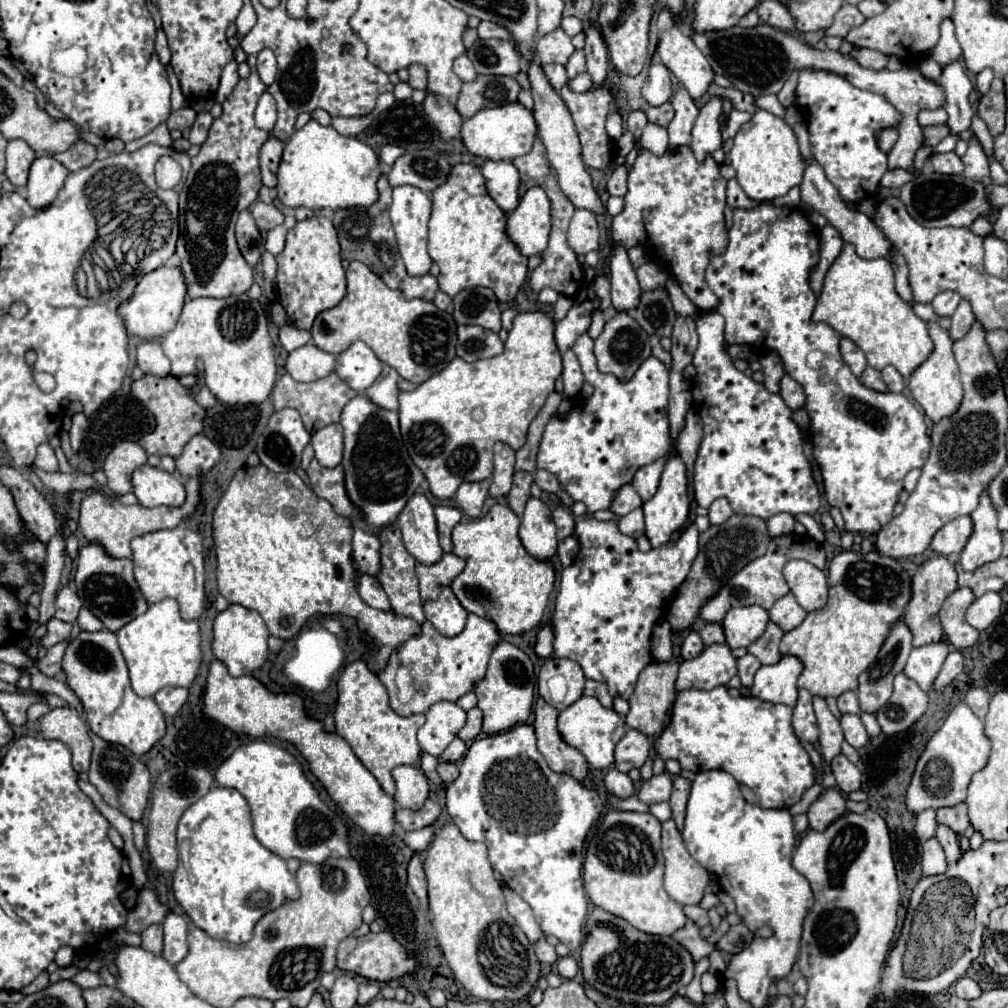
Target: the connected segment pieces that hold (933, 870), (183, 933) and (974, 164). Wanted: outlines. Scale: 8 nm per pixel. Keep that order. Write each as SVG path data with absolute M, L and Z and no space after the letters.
M929 838L923 844L923 876L943 874L947 870L947 860L937 838Z
M169 912L163 922L163 930L163 958L175 966L187 956L187 922L183 920L183 916Z
M977 138L969 140L969 150L967 154L961 158L963 164L965 164L965 176L971 178L971 180L979 180L981 184L991 184L991 178L989 178L989 162L987 162L987 156L981 148L981 144L977 142Z

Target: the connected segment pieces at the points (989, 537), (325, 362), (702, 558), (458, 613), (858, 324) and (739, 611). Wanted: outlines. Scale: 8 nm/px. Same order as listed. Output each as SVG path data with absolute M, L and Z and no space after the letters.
M987 490L981 492L979 506L969 516L973 520L973 534L969 536L959 556L959 564L967 572L1001 556L1001 532L997 528L995 508L991 508L991 498L987 496Z
M305 344L293 350L287 358L287 372L297 382L311 382L335 370L335 354L319 350L315 344Z
M733 514L727 522L721 526L709 526L705 532L699 534L699 556L693 560L691 572L687 580L679 586L671 610L667 614L667 620L671 628L675 630L685 630L687 626L693 624L697 618L697 612L703 602L707 602L727 580L739 572L743 566L747 566L751 560L763 556L767 550L771 536L767 532L767 522L759 520L757 516L739 516Z
M443 588L441 596L437 600L423 604L427 620L443 634L443 636L455 636L465 628L467 610L459 604L451 588Z
M845 244L841 254L831 264L831 268L825 276L823 290L817 300L817 308L813 312L813 320L827 322L839 336L851 338L865 352L869 366L873 366L875 370L883 370L885 366L891 364L899 370L899 374L903 378L911 376L911 372L915 372L915 368L919 368L919 364L923 364L923 360L927 360L927 356L931 354L931 348L933 348L931 338L927 336L927 324L895 292L891 264L885 258L875 258L875 260L859 258L853 244Z
M745 606L727 612L721 626L725 630L727 644L731 648L739 648L755 642L765 632L767 622L769 622L767 610L763 610L761 606Z

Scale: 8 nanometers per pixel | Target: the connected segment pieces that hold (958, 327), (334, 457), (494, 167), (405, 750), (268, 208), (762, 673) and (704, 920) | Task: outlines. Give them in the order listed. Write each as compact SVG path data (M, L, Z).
M961 300L955 314L951 316L951 328L949 328L949 336L953 340L959 340L965 336L965 332L971 328L975 316L971 310L971 304L967 304L967 300Z
M329 424L319 428L319 432L313 434L311 446L315 450L315 458L325 468L335 468L341 464L343 456L343 428L341 424Z
M485 162L481 168L485 180L487 180L487 190L497 202L497 206L505 212L513 212L519 204L519 172L517 168L507 162Z
M355 660L343 668L337 680L337 706L335 706L335 730L341 738L347 740L355 756L363 762L363 766L379 780L383 792L387 796L395 794L395 782L391 778L391 770L401 764L415 764L419 760L421 748L417 742L417 730L423 726L425 716L415 714L403 718L389 708L389 698L385 686L379 678L369 670L363 660Z
M257 200L253 206L253 218L255 218L255 224L265 232L277 224L283 224L283 220L285 220L285 216L281 214L281 210L277 206L265 204L261 200Z
M785 654L777 664L759 668L751 686L751 694L765 702L793 706L797 700L797 680L801 672L801 660L797 656Z
M685 906L683 910L685 910L685 916L687 916L689 920L693 920L699 928L703 928L703 926L707 926L707 924L709 924L707 910L703 910L701 906Z

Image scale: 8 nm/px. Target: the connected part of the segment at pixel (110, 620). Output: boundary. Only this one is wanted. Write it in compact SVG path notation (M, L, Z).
M87 542L79 550L73 582L79 598L83 600L83 606L89 608L111 632L117 632L129 620L147 610L147 600L133 578L133 560L109 556L99 542Z

